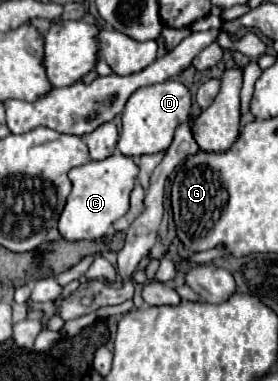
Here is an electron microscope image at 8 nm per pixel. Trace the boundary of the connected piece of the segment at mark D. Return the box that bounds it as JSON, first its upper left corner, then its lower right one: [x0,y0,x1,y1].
[117,79,193,157]

